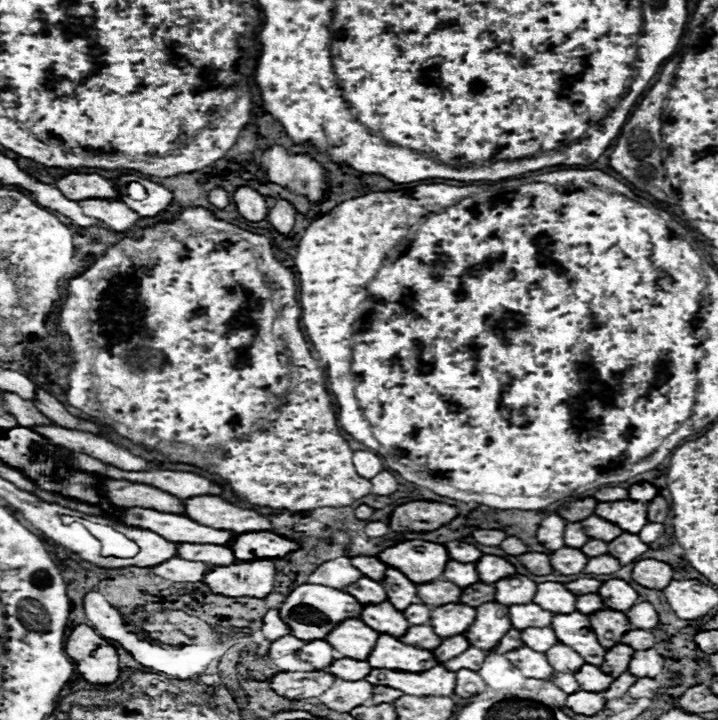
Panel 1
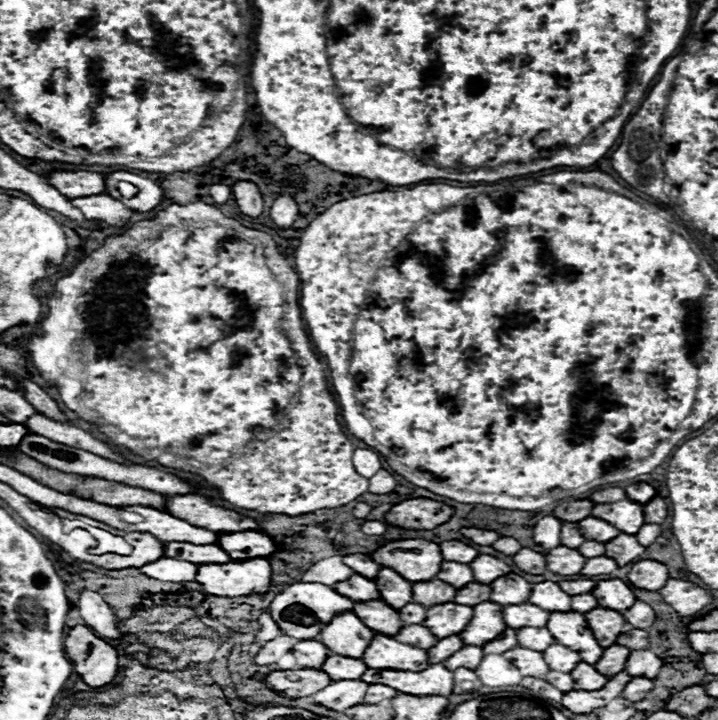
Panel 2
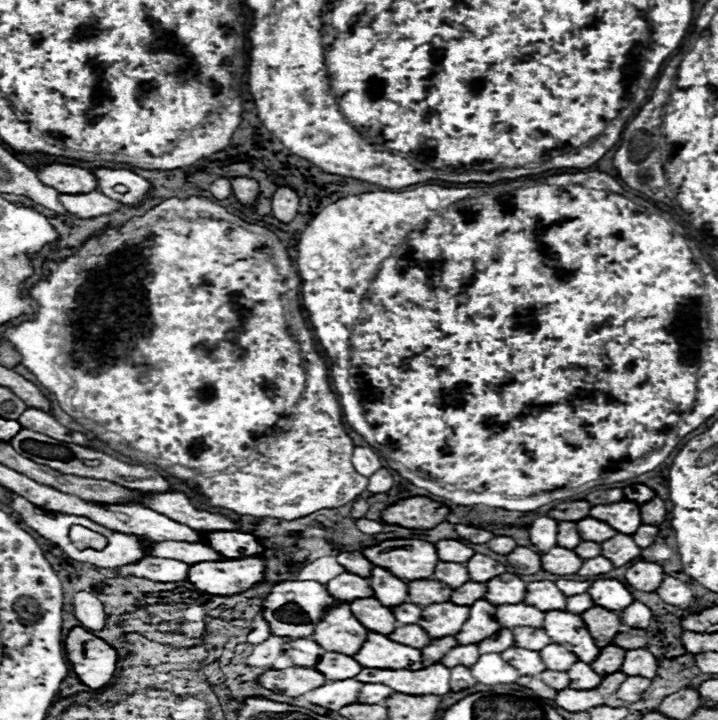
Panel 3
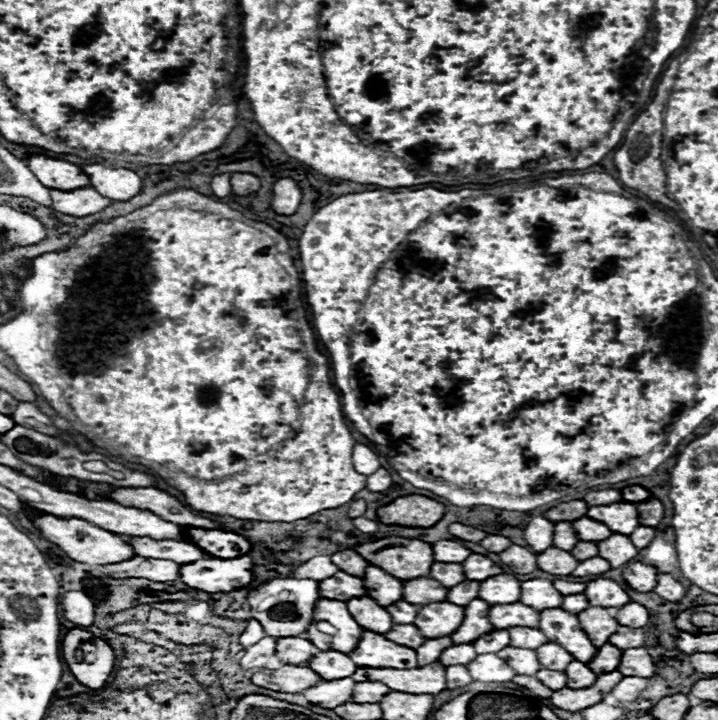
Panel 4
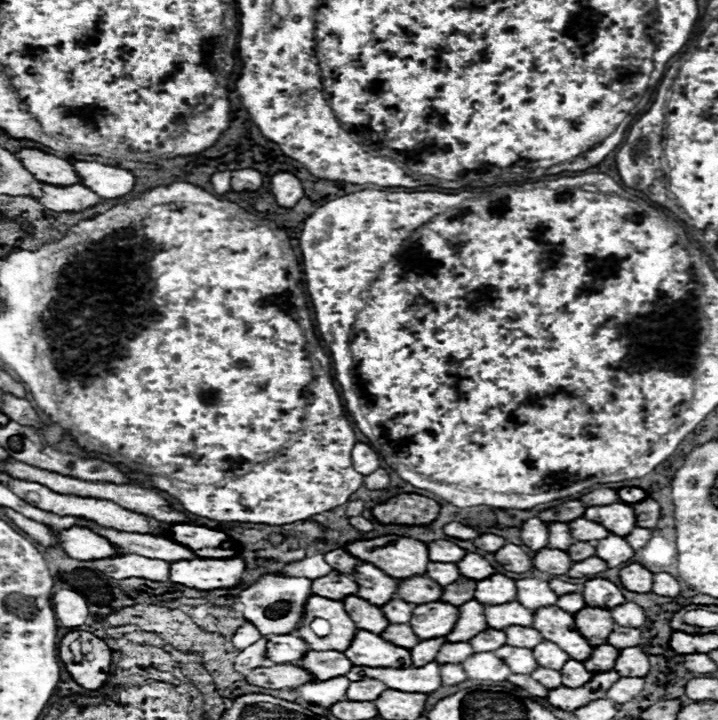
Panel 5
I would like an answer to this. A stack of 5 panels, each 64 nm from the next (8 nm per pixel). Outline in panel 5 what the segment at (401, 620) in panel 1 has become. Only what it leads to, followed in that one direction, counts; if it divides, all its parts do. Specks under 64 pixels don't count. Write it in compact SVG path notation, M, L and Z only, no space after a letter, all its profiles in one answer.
M348 596L344 598L344 608L348 608L348 614L352 616L352 620L356 620L358 628L368 628L370 632L384 632L384 628L388 628L388 618L384 616L384 612L380 608L376 608L376 604L370 604L364 598L358 596Z

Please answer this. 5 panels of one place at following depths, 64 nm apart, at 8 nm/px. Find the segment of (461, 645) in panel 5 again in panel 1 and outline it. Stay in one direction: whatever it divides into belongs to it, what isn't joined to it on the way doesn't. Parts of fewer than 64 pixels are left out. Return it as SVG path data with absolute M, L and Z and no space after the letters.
M468 648L468 652L462 652L460 656L446 660L444 666L452 668L452 672L458 672L460 668L472 668L472 670L480 670L480 664L486 660L486 652L482 652L480 648Z

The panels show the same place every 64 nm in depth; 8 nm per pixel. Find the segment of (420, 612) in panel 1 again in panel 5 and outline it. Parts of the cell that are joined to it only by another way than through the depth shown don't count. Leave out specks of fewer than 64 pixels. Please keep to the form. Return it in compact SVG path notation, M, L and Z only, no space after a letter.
M392 600L392 604L384 604L384 614L392 624L408 624L412 618L412 604L404 604L404 600Z

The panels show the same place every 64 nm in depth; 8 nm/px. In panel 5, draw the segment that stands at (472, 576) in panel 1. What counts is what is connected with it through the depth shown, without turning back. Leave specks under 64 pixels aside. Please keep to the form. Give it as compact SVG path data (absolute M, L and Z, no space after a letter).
M434 562L428 564L428 572L426 572L426 576L432 578L432 580L436 580L440 586L454 584L456 580L462 578L462 574L458 572L456 564L434 564Z

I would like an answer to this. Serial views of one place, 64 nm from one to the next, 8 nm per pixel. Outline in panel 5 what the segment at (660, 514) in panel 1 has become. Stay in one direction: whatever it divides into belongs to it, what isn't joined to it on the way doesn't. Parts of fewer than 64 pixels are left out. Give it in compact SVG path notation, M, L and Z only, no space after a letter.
M642 500L642 502L634 504L634 512L636 512L636 526L654 528L656 522L660 520L662 510L656 500Z

